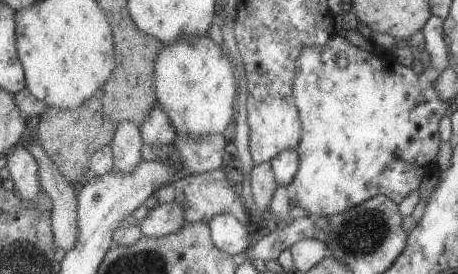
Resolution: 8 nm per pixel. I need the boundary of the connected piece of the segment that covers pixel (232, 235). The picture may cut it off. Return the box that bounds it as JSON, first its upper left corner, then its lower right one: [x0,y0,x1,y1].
[208,213,250,256]

